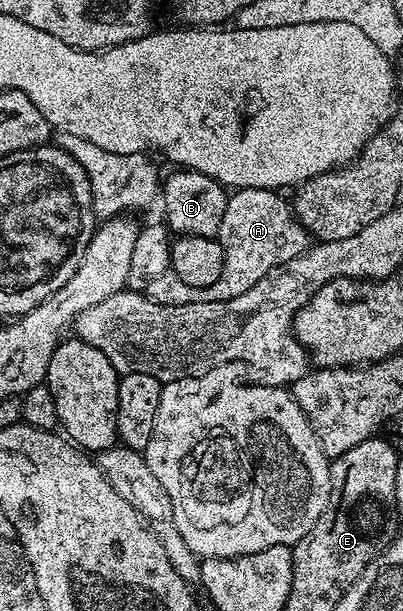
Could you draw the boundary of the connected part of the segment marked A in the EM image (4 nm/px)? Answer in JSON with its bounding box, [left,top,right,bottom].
[143,188,309,305]

